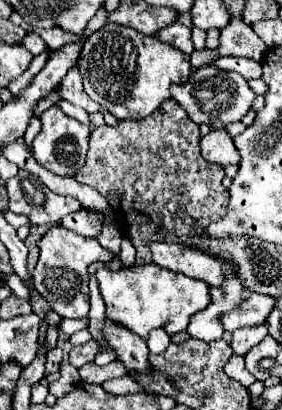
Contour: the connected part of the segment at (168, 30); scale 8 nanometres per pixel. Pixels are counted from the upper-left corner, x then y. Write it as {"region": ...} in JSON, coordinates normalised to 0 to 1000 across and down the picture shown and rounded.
{"region":[[[613,56],[613,61],[557,76],[543,90],[571,95],[578,105],[599,105],[599,110],[628,115],[635,124],[649,124],[649,129],[663,129],[663,134],[677,134],[677,124],[684,124],[677,71],[656,66],[656,61],[642,61],[642,56]]]}

